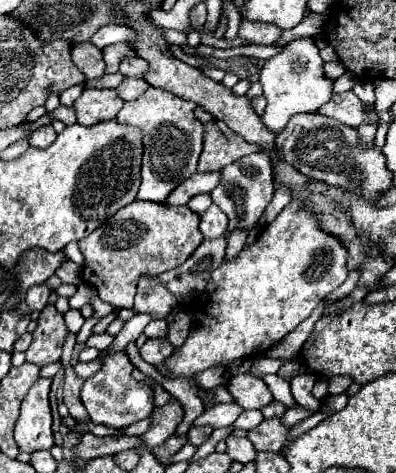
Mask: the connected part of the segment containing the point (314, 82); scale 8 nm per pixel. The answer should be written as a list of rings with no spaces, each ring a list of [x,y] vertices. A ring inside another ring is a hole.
[[[313,36],[291,40],[279,54],[265,60],[259,72],[259,82],[263,86],[263,96],[267,98],[267,108],[261,116],[267,128],[271,128],[273,132],[281,132],[287,124],[287,116],[299,112],[315,112],[333,96],[333,80],[325,76],[323,64],[325,62],[319,56],[319,48],[315,46]]]

